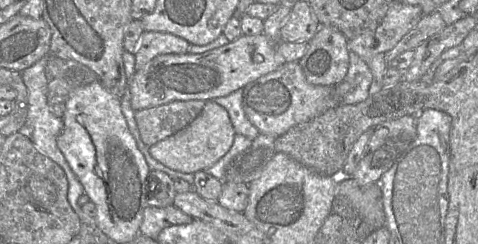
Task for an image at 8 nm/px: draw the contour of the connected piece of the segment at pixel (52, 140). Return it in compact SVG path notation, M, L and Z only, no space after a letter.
M43 57L38 60L31 67L22 71L21 76L28 90L28 116L26 121L25 130L34 145L34 147L43 155L50 158L53 162L58 164L65 172L68 180L68 194L67 199L75 213L80 217L81 222L92 223L93 220L89 219L83 214L81 208L78 206L78 198L85 194L84 187L70 168L68 162L66 161L63 153L57 146L57 138L63 129L63 121L61 118L56 117L50 110L47 103L47 78L46 78L46 65L48 57Z

